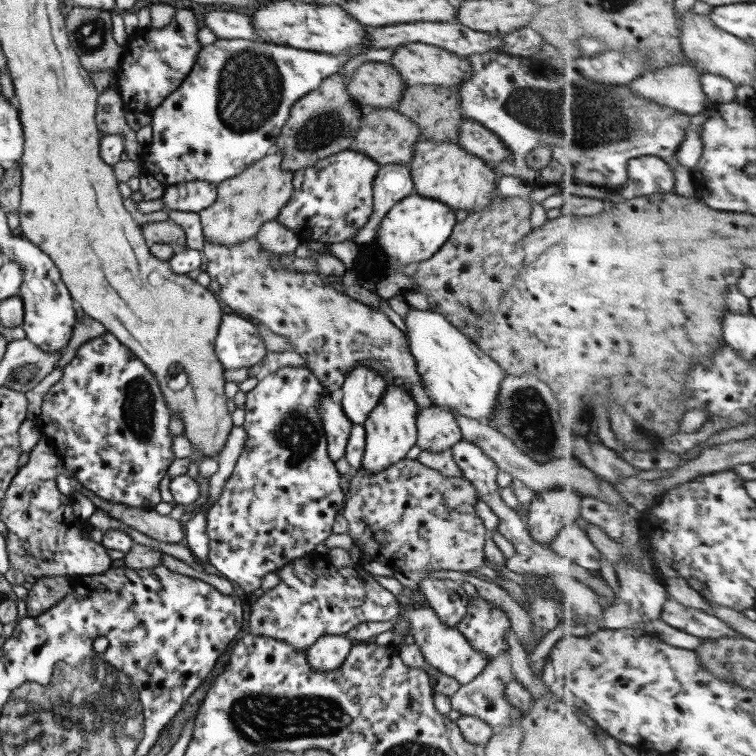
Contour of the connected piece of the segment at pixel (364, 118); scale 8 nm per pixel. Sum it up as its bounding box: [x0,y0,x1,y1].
[351,107,420,166]

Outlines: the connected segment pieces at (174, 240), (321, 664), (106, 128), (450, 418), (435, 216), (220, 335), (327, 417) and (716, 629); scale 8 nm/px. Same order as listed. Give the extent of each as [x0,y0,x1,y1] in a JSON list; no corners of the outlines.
[[140,219,186,252],[305,635,351,671],[95,88,144,162],[416,405,461,452],[375,192,456,264],[213,311,266,370],[317,391,351,462],[662,596,743,638]]

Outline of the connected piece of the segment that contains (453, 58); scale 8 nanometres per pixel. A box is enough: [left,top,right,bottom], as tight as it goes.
[388,42,471,88]

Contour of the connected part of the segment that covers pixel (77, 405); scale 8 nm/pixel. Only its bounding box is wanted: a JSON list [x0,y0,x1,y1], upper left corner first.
[35,331,175,507]

